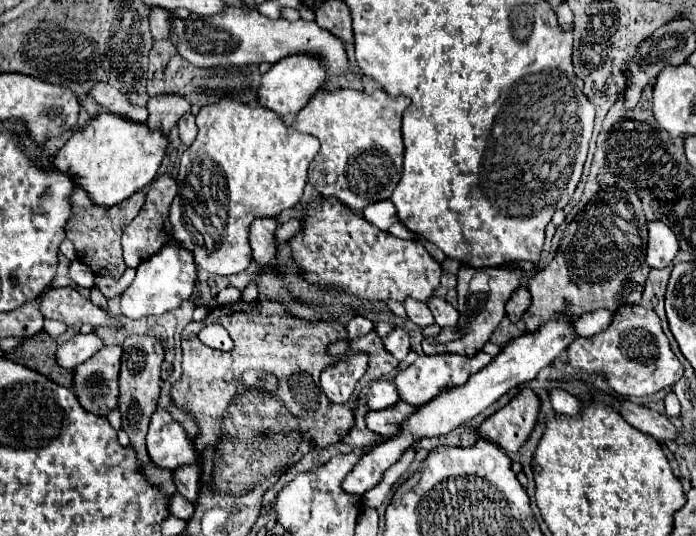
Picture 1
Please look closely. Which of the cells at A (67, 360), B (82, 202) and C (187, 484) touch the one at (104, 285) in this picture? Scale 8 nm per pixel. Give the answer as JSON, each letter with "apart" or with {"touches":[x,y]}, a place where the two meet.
{"A":"apart","B":{"touches":[112,277]},"C":"apart"}

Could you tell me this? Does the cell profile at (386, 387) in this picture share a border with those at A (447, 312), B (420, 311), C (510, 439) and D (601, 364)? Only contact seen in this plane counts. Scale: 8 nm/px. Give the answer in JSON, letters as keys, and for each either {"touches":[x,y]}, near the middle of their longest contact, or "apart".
{"A":"apart","B":"apart","C":"apart","D":"apart"}

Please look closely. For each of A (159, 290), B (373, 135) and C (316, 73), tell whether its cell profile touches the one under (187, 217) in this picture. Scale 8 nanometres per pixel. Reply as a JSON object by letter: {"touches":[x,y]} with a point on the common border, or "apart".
{"A":{"touches":[188,248]},"B":{"touches":[315,154]},"C":{"touches":[270,109]}}

